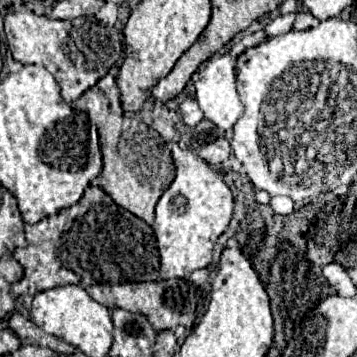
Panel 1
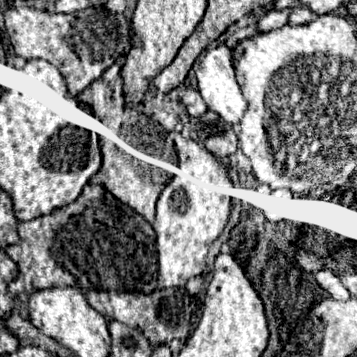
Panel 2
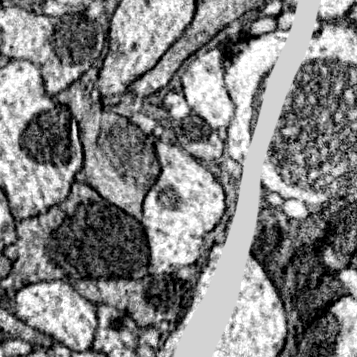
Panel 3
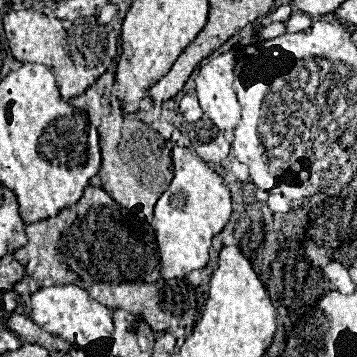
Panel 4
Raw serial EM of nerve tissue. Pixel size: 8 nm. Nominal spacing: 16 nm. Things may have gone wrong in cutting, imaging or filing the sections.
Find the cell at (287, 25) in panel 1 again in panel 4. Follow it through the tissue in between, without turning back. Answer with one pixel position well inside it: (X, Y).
(275, 30)

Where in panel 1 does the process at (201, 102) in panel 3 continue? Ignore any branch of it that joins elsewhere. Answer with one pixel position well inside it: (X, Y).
(217, 97)

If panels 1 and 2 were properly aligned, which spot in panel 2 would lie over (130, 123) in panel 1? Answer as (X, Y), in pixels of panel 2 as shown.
(130, 115)

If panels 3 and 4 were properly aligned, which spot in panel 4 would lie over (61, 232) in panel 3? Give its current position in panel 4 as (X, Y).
(71, 235)

